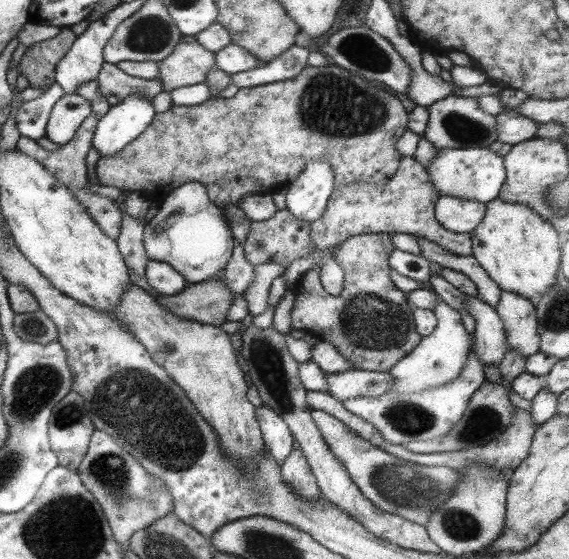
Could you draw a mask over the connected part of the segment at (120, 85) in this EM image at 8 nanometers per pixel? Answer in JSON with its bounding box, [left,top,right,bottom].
[95,61,163,100]

